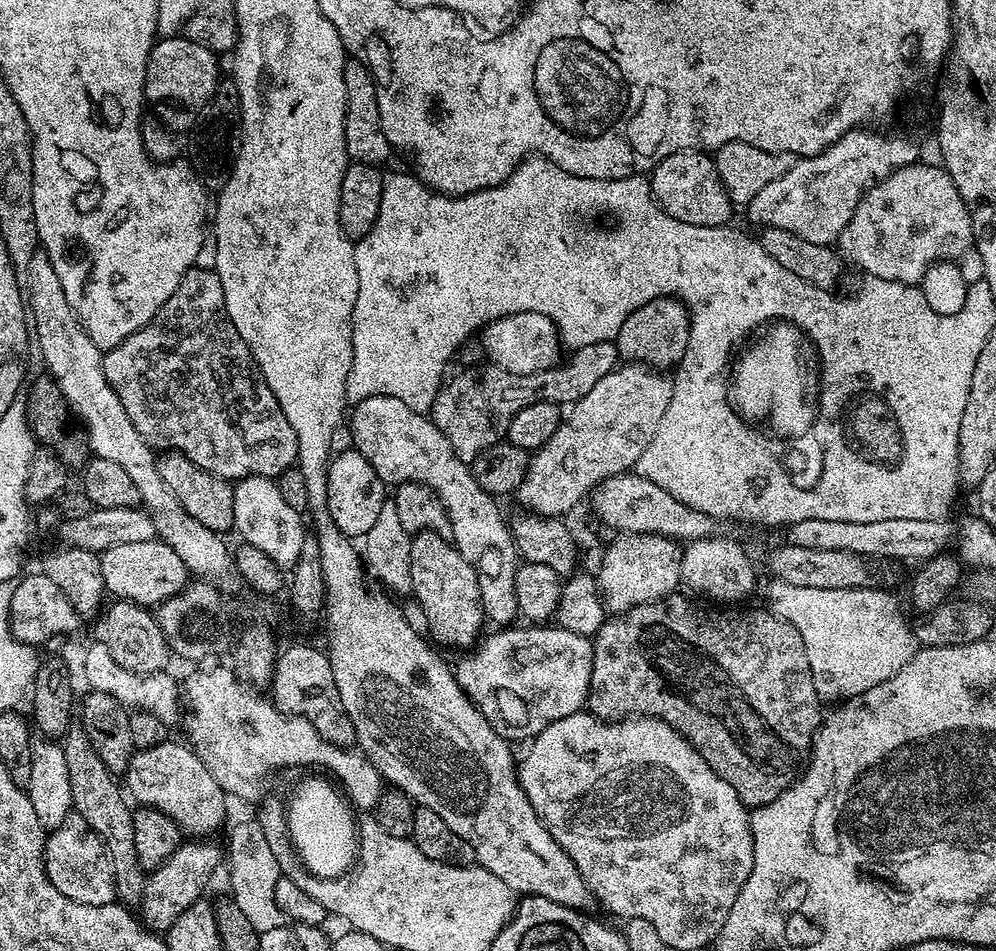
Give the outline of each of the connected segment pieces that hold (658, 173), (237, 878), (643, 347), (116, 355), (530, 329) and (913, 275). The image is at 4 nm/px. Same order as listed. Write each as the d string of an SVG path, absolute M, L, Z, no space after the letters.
M707 151L675 152L658 162L650 173L650 191L660 209L678 222L690 222L694 226L724 226L734 211L734 205L722 178L716 169L716 161Z
M259 819L240 820L233 826L232 833L228 836L226 868L227 864L228 884L232 887L230 898L254 925L254 930L262 933L285 924L282 910L278 910L274 902L274 886L278 886L282 873L278 858L274 858L274 850L270 850L270 842L266 842L266 834L262 834Z
M671 295L660 296L646 306L638 306L622 322L614 341L620 351L620 360L624 362L643 362L657 370L675 369L686 356L686 346L690 338L692 319L688 316L688 307Z
M211 267L190 269L178 282L178 290L166 298L162 310L117 348L107 349L103 358L106 382L118 394L127 417L134 422L134 430L153 449L186 454L194 466L229 482L248 476L279 478L295 465L298 442L294 430L286 422L286 414L282 414L282 406L278 406L270 386L266 386L250 346L234 330L230 314L226 314L222 282Z
M519 312L509 316L499 317L493 320L483 329L484 344L482 343L483 355L488 355L493 365L510 374L534 374L542 370L550 370L561 363L562 345L560 331L554 326L546 314L537 312Z
M917 162L915 164L907 164L905 168L898 169L894 174L890 174L885 180L879 180L874 187L868 189L868 193L863 196L858 202L858 206L854 210L854 218L850 218L850 222L846 222L846 230L842 230L840 239L838 241L838 252L845 261L853 260L858 267L861 268L861 273L877 276L883 280L890 282L898 282L899 284L910 284L913 286L919 285L923 280L926 270L931 264L935 264L941 260L955 261L956 256L960 256L964 251L973 247L972 243L972 219L968 213L968 206L962 194L958 192L958 186L954 186L954 182L950 178L950 174L945 172L943 167L932 164L924 164L925 162Z

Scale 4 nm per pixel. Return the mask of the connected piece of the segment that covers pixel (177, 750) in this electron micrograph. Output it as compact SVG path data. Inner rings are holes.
M164 740L158 746L136 750L126 771L127 791L137 805L157 808L166 814L189 837L208 838L224 824L228 816L226 793L214 782L214 774L206 770L202 758L187 743Z

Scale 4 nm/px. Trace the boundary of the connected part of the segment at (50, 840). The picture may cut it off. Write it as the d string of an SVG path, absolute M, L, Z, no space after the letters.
M75 814L67 816L57 828L47 833L44 842L44 869L54 890L82 902L86 906L102 906L116 900L116 887L112 877L112 864L104 841L86 822L86 818Z

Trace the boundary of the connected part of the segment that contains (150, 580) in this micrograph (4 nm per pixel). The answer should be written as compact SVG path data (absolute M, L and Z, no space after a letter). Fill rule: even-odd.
M158 538L146 542L126 542L122 546L110 546L110 550L99 553L99 558L104 591L112 598L131 600L134 604L145 606L159 606L168 597L177 596L186 583L186 569L182 558L178 558L178 554L174 554L174 550L170 550L170 546L166 546Z

